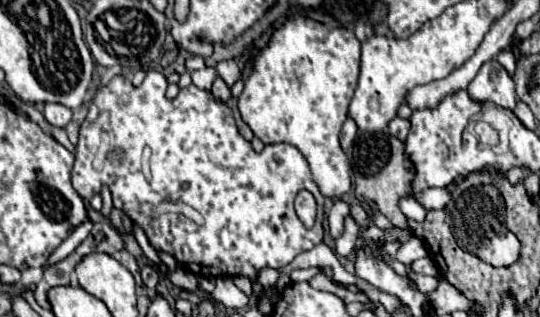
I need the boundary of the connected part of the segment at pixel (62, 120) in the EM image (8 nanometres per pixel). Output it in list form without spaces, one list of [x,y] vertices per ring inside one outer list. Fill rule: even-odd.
[[[45,104],[43,116],[45,116],[45,120],[51,126],[65,128],[69,124],[69,120],[71,120],[71,110],[65,108],[65,106],[61,106],[61,104]]]

